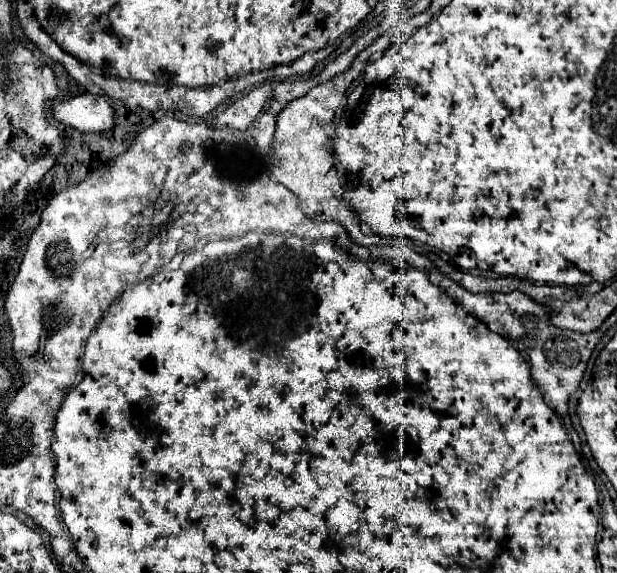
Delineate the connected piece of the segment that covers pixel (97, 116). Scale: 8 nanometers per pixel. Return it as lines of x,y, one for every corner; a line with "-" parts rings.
77,95
53,107
57,121
91,133
105,133
115,127
115,109
103,95

